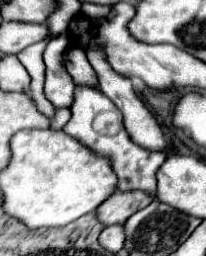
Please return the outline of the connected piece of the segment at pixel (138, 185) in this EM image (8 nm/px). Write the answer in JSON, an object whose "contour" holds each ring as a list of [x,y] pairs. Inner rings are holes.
{"contour":[[[76,85],[74,89],[74,103],[72,103],[72,117],[70,121],[64,125],[64,133],[72,135],[74,139],[78,139],[80,143],[84,143],[88,149],[96,151],[98,155],[108,155],[114,173],[118,175],[118,189],[122,191],[146,191],[150,195],[154,195],[156,191],[156,169],[166,161],[166,153],[152,153],[142,149],[140,145],[134,145],[134,141],[130,141],[130,135],[126,133],[122,121],[118,123],[94,123],[96,117],[100,113],[112,111],[120,117],[120,111],[116,109],[116,105],[98,89],[98,87],[86,87],[86,85]]]}

